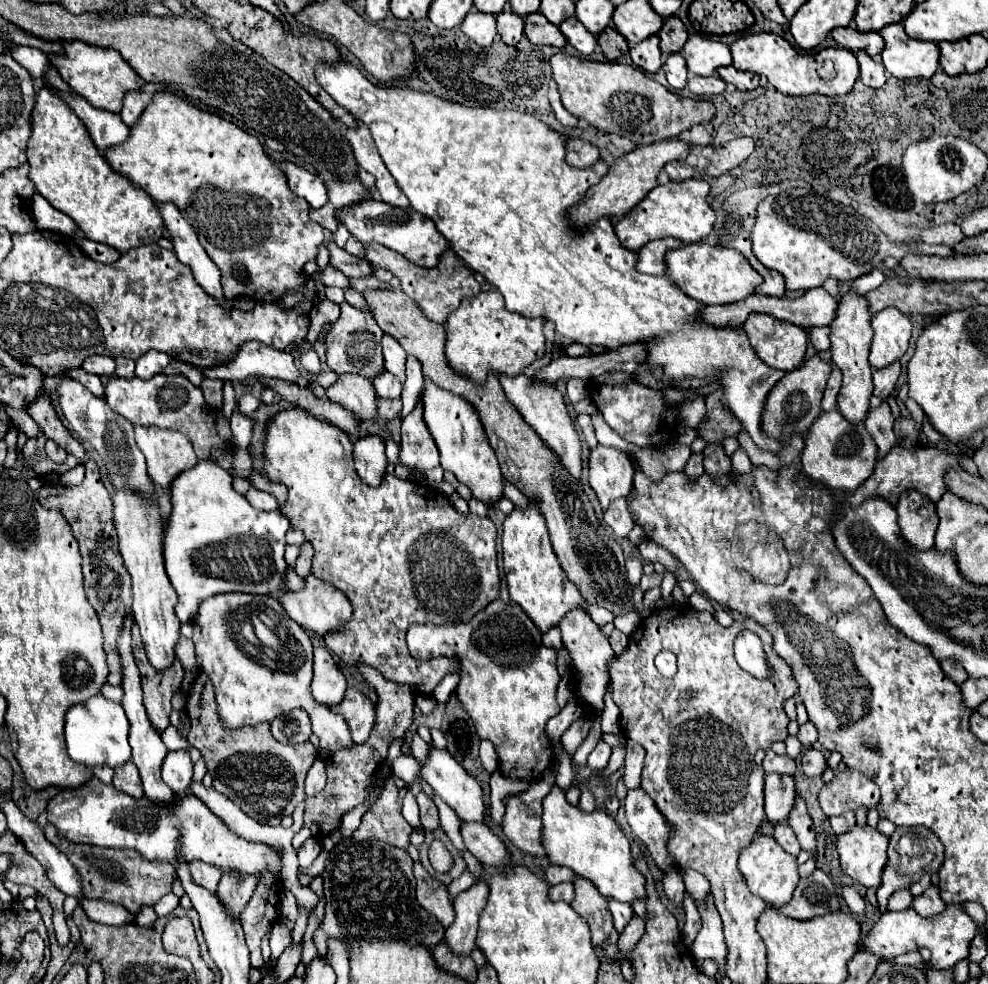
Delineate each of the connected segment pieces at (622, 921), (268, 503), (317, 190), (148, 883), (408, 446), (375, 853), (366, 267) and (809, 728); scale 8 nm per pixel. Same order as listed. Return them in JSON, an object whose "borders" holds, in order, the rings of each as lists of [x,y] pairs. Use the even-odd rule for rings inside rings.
{"borders":[[[[609,900],[609,910],[613,914],[613,924],[617,928],[617,932],[621,934],[623,928],[629,924],[629,920],[633,918],[633,910],[631,904],[621,904],[617,900]]],[[[253,486],[249,488],[249,492],[247,492],[245,498],[247,498],[249,504],[251,504],[253,508],[257,508],[257,510],[275,510],[275,508],[277,508],[275,496],[271,496],[271,494],[263,492],[263,490],[257,490],[257,488],[253,488]]],[[[279,162],[279,164],[287,178],[287,184],[295,196],[307,200],[307,204],[311,208],[321,208],[323,204],[327,204],[327,200],[329,200],[327,188],[317,174],[311,174],[293,162]]],[[[47,824],[43,828],[45,838],[55,844],[61,852],[69,856],[73,866],[79,870],[83,878],[83,892],[91,900],[103,900],[113,902],[119,906],[125,906],[133,914],[137,914],[143,906],[157,904],[165,894],[171,892],[175,882],[175,868],[173,864],[165,864],[165,860],[145,860],[143,856],[137,856],[137,852],[129,852],[129,848],[97,848],[93,844],[75,844],[65,840],[57,834],[55,826]],[[93,858],[101,860],[105,864],[103,870],[93,872]]],[[[421,400],[401,422],[401,464],[419,468],[423,472],[439,466],[435,440],[429,428],[425,428],[425,420],[421,416]]],[[[341,840],[331,852],[331,858],[321,874],[325,882],[325,918],[323,928],[313,932],[313,942],[319,956],[327,952],[327,936],[333,938],[397,938],[409,946],[425,946],[433,950],[441,940],[445,928],[437,924],[415,898],[413,860],[407,850],[393,848],[381,840]]],[[[329,240],[325,244],[325,248],[329,250],[329,264],[335,270],[341,270],[345,276],[349,276],[349,278],[367,278],[367,276],[373,276],[373,268],[371,268],[369,262],[363,262],[363,260],[351,256],[343,248],[339,248],[333,240]]],[[[805,722],[803,726],[799,726],[797,738],[801,740],[801,744],[803,744],[805,748],[811,748],[811,746],[817,742],[817,728],[815,728],[811,722]]]]}

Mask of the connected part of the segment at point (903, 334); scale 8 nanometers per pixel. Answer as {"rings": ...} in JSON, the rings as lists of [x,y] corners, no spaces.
{"rings":[[[885,308],[871,318],[871,328],[875,336],[869,364],[873,368],[885,368],[907,352],[911,340],[911,322],[903,312],[897,308]]]}

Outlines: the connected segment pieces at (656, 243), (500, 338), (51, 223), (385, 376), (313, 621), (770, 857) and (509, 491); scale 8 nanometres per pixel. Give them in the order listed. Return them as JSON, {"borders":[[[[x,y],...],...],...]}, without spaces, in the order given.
{"borders":[[[[661,238],[661,240],[653,240],[651,244],[645,244],[645,248],[637,252],[639,256],[637,266],[635,266],[637,272],[663,276],[665,274],[665,252],[675,250],[679,246],[683,246],[683,242],[677,238]]],[[[489,290],[461,300],[461,306],[447,318],[447,358],[459,374],[483,382],[489,372],[517,376],[531,362],[545,354],[545,320],[525,318],[509,312],[501,300],[501,292]]],[[[39,192],[31,196],[31,212],[39,230],[53,230],[61,234],[73,234],[77,230],[75,222],[67,214],[55,210]]],[[[383,372],[379,378],[375,378],[373,386],[375,386],[375,392],[383,398],[399,398],[401,396],[401,382],[391,372]]],[[[309,574],[305,578],[305,586],[301,590],[285,590],[285,592],[281,592],[279,602],[281,602],[283,610],[287,612],[287,616],[291,620],[295,620],[305,630],[317,632],[319,636],[327,634],[333,628],[341,628],[351,618],[351,612],[353,612],[347,596],[343,596],[341,590],[337,590],[331,584],[315,578],[313,574]]],[[[761,832],[755,834],[755,838],[741,850],[739,856],[739,870],[747,880],[749,890],[763,898],[771,906],[783,906],[791,900],[793,890],[797,888],[799,882],[799,872],[797,872],[797,858],[787,854],[773,836],[763,836]]],[[[505,482],[505,498],[509,498],[517,508],[527,508],[529,500],[527,496],[523,496],[515,486],[511,486],[509,482]]]]}

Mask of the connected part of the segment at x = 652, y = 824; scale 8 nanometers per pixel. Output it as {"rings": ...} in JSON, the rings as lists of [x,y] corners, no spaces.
{"rings":[[[641,788],[629,790],[625,798],[625,814],[631,830],[647,846],[655,864],[663,872],[675,868],[673,856],[667,854],[667,842],[673,832],[673,826],[669,824],[669,820],[665,820],[665,816],[661,816],[659,808]]]}

